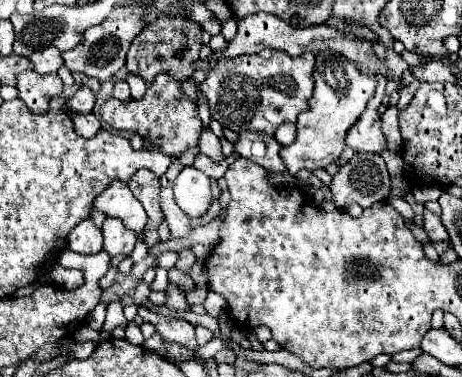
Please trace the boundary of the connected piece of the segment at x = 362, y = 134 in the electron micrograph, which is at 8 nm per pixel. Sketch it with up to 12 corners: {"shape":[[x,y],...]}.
{"shape":[[379,74],[377,90],[359,122],[347,134],[357,152],[381,154],[387,140],[381,132],[379,104],[387,79]]}

